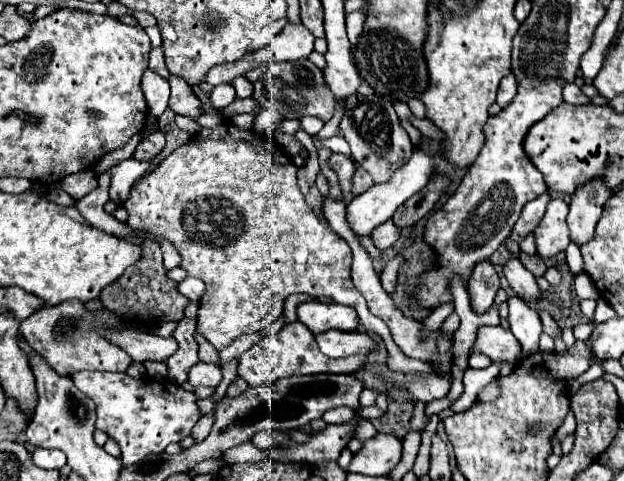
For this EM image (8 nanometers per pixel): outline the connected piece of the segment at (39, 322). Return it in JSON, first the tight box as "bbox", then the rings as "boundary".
{"bbox":[19,302,133,376],"boundary":[[[63,302],[61,306],[43,306],[25,318],[19,324],[19,336],[39,352],[49,366],[61,374],[71,376],[79,370],[107,370],[107,372],[125,372],[127,366],[133,362],[121,348],[113,346],[99,338],[97,330],[101,326],[123,326],[125,322],[113,312],[101,310],[101,314],[89,314],[81,302]]]}

